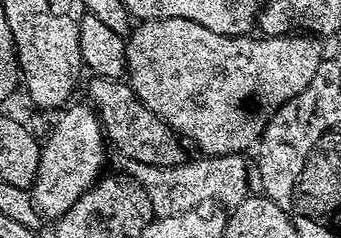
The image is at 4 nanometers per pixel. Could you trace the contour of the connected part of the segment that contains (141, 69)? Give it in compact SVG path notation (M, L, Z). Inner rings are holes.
M171 17L162 21L143 21L137 27L139 29L134 34L131 32L126 41L125 76L130 92L179 138L199 145L203 149L201 152L211 157L241 154L249 145L251 148L262 136L272 114L312 83L312 75L316 75L324 59L324 52L318 46L321 44L312 36L225 37L200 27L200 23Z

